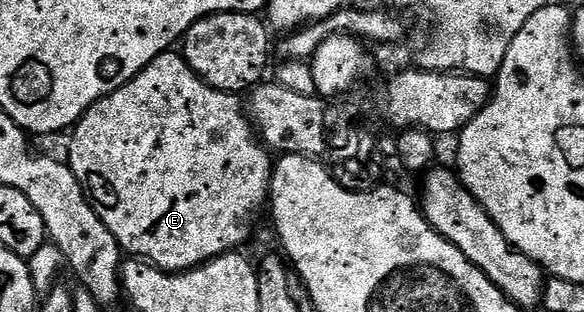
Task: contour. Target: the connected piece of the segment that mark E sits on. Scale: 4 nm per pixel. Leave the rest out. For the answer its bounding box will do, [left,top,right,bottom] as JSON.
[67,49,274,271]

